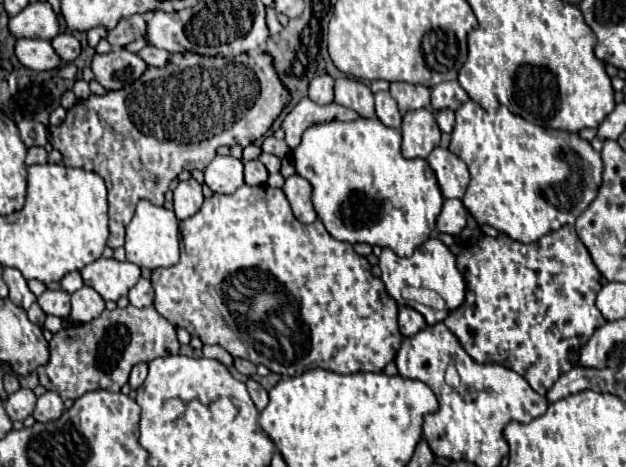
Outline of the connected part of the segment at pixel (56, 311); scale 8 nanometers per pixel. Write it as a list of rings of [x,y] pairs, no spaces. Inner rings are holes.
[[[45,291],[37,303],[41,305],[41,309],[47,313],[47,315],[57,315],[61,319],[69,317],[69,311],[71,311],[71,305],[69,305],[69,293],[65,291]]]

